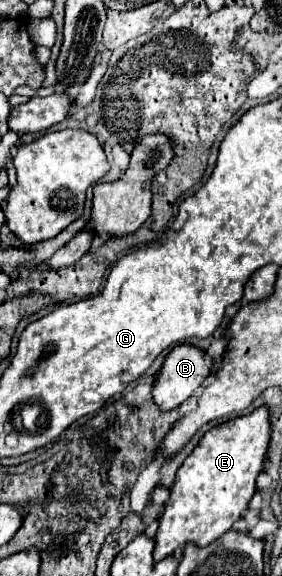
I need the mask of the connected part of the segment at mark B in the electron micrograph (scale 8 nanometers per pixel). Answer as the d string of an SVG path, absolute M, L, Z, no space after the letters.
M187 344L171 348L171 352L165 356L165 362L163 362L155 382L153 382L153 390L151 390L153 402L163 412L179 408L185 400L191 398L191 394L207 380L207 376L211 372L213 372L213 358L209 358L203 350L187 346Z

